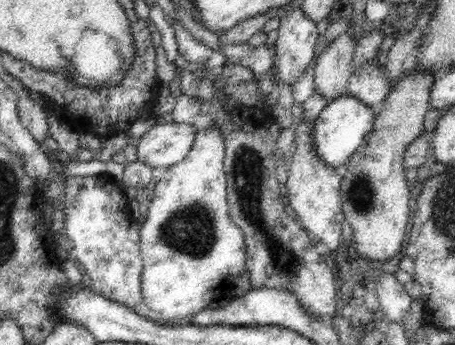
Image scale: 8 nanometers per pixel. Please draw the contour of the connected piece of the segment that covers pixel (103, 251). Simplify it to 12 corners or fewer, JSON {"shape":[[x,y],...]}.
{"shape":[[108,175],[65,180],[64,233],[99,295],[149,318],[135,208]]}

